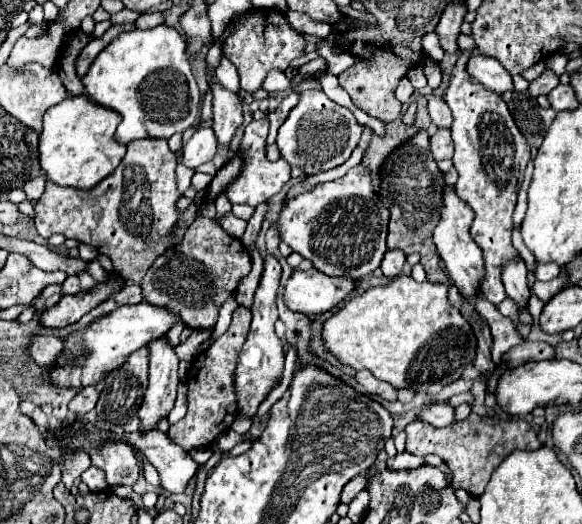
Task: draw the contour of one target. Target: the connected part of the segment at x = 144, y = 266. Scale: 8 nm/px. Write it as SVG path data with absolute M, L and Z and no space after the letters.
M139 140L127 144L127 154L117 166L117 170L107 176L95 190L67 190L63 186L55 186L47 182L43 196L35 204L35 228L39 236L49 238L51 234L59 232L65 238L75 238L83 244L93 246L99 254L111 258L113 268L117 274L125 278L125 282L139 284L149 270L149 266L169 248L177 246L183 240L183 234L197 218L197 206L189 206L185 210L177 208L177 200L183 196L177 190L175 182L175 166L177 156L169 150L167 140Z

